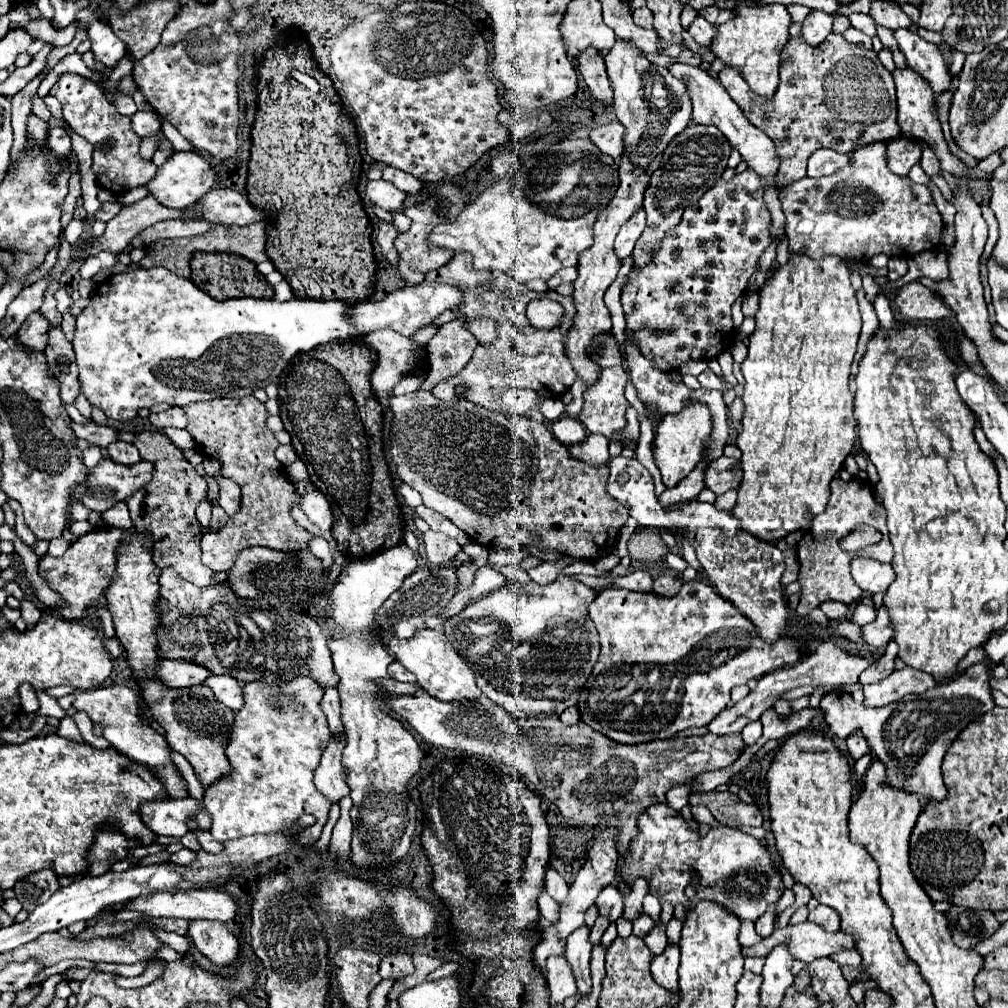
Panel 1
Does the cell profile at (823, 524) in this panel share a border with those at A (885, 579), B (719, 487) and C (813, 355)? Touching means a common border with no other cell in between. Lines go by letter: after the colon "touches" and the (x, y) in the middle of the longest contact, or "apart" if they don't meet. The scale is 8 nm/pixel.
A: touches (852, 576)
B: apart
C: touches (825, 505)

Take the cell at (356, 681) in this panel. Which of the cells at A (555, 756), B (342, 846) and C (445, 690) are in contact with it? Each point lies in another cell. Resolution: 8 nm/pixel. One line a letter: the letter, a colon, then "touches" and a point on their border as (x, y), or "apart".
A: touches (391, 711)
B: touches (351, 822)
C: touches (388, 651)

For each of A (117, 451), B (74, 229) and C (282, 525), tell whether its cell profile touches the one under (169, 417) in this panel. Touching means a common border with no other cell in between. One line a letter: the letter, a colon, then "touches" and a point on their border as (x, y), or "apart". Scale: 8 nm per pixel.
A: apart
B: apart
C: touches (187, 417)

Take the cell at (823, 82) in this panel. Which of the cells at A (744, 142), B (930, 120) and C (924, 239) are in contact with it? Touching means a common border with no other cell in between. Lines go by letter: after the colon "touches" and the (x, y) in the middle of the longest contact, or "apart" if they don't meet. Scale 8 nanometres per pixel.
A: touches (755, 126)
B: touches (896, 104)
C: touches (867, 144)

